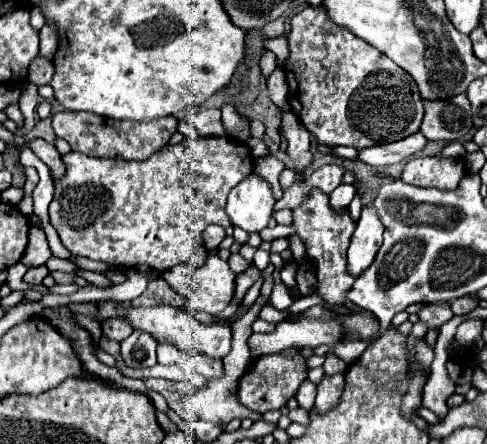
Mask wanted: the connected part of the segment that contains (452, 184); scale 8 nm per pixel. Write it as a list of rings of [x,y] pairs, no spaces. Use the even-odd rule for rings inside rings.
[[[414,158],[402,170],[402,182],[422,186],[422,188],[438,188],[452,190],[458,186],[464,176],[464,160],[462,158]]]

